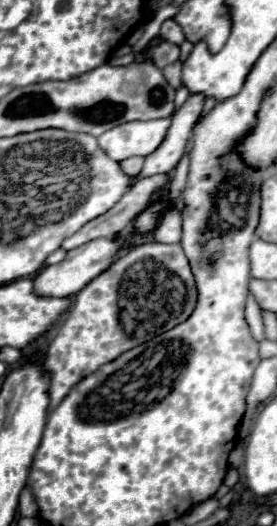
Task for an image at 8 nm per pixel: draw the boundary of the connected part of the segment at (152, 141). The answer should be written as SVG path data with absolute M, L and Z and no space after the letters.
M155 119L147 123L121 123L99 137L101 149L115 161L123 161L133 155L153 153L167 135L171 119Z

